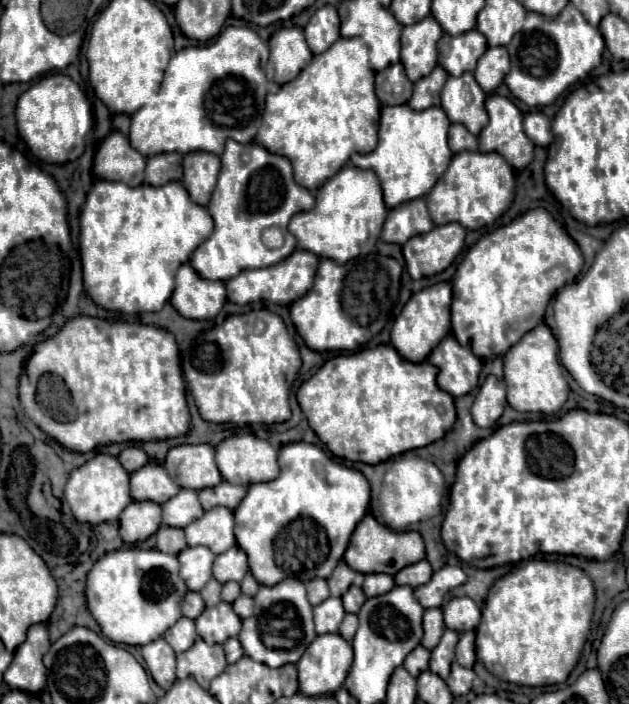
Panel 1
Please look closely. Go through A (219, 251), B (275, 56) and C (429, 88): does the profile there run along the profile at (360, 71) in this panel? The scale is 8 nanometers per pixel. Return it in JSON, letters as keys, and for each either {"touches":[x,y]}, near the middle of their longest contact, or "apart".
{"A":{"touches":[290,163]},"B":{"touches":[299,73]},"C":"apart"}

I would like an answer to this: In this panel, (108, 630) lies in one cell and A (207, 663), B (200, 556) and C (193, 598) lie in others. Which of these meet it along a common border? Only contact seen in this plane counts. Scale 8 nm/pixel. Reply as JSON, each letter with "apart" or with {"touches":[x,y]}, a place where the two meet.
{"A":"apart","B":{"touches":[178,573]},"C":{"touches":[181,603]}}

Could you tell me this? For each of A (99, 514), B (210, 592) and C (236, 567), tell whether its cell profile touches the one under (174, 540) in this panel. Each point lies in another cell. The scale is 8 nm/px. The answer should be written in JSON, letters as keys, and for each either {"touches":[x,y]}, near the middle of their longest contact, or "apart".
{"A":"apart","B":"apart","C":"apart"}

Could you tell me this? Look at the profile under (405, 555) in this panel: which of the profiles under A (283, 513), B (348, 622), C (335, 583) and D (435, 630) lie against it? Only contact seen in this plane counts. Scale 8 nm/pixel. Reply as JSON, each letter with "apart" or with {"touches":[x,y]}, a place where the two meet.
{"A":{"touches":[352,534]},"B":"apart","C":{"touches":[351,567]},"D":"apart"}

